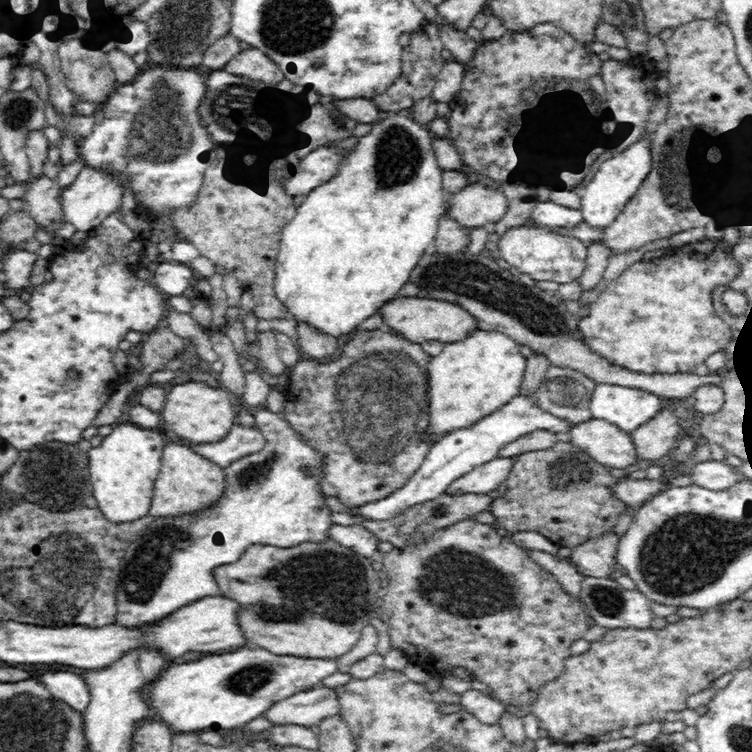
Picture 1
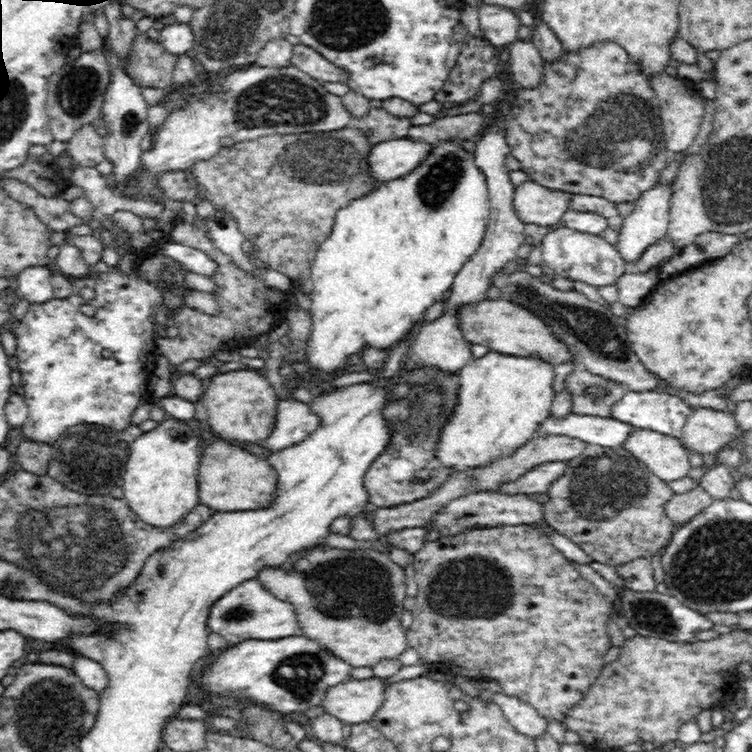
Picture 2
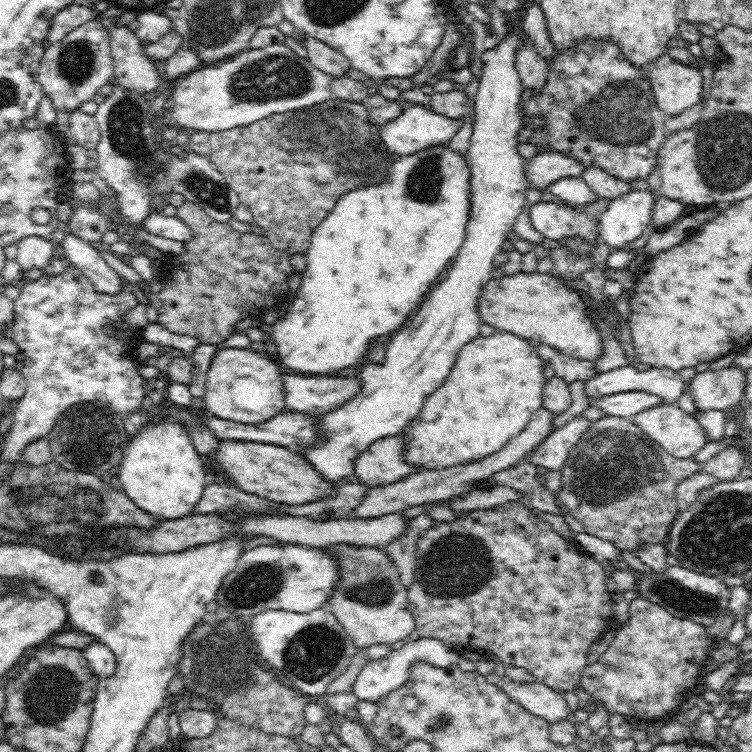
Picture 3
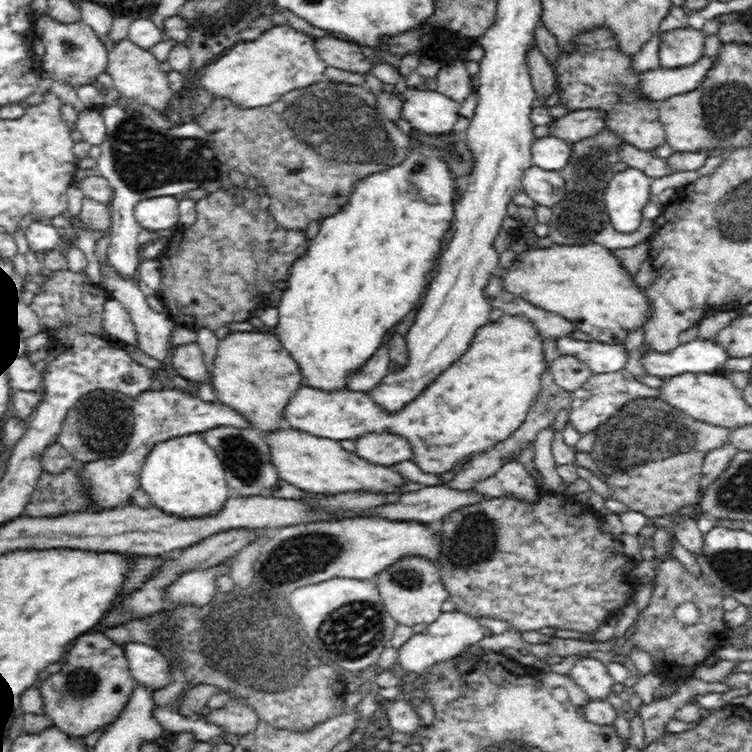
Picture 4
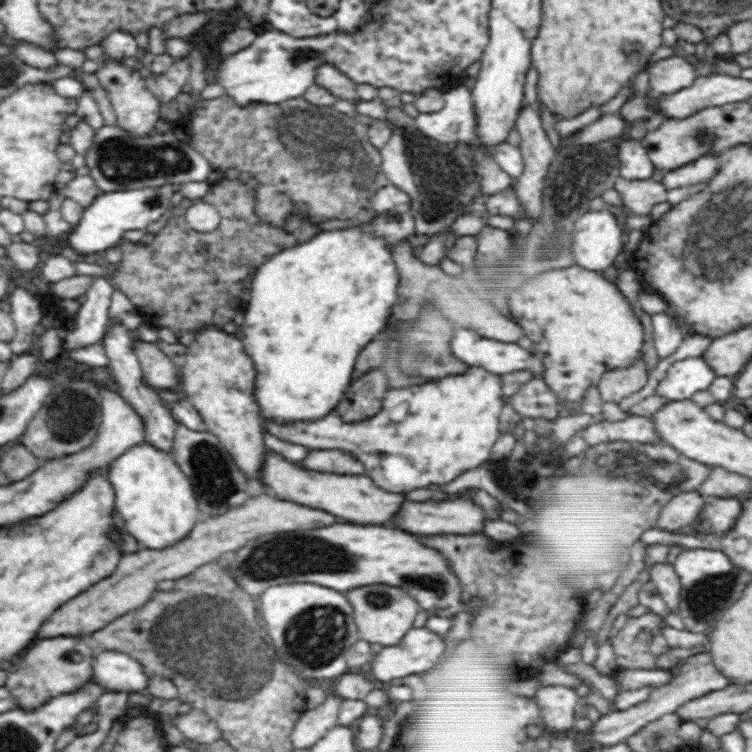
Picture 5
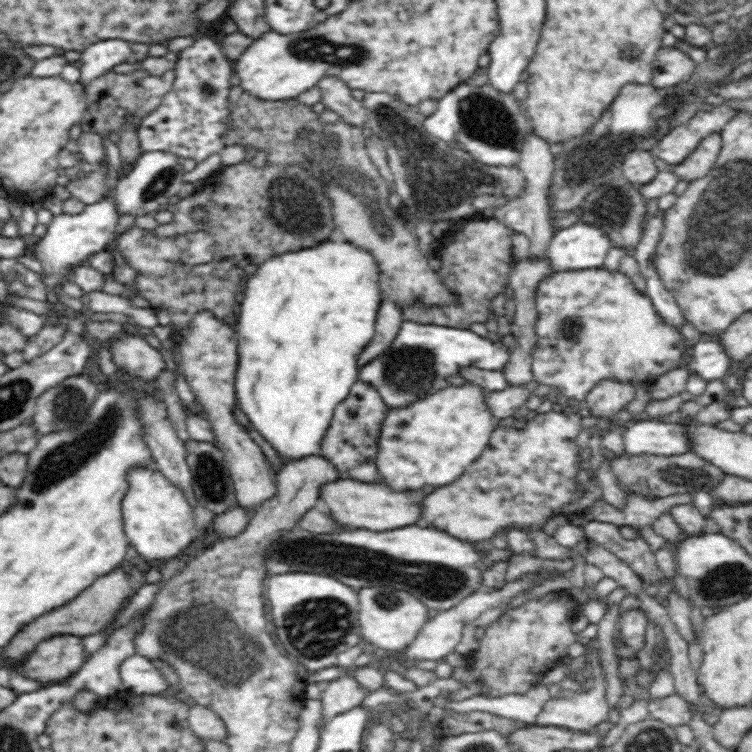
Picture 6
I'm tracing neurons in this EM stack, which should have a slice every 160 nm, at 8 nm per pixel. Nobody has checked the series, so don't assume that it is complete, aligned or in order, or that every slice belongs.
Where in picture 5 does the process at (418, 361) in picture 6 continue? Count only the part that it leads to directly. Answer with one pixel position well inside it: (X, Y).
(473, 349)

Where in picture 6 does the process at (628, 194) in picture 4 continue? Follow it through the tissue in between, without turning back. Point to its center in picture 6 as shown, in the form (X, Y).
(581, 247)

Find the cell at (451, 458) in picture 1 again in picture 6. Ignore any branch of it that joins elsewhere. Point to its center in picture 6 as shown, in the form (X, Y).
(710, 360)

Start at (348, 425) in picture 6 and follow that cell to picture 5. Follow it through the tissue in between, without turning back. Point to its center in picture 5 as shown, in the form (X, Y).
(364, 399)

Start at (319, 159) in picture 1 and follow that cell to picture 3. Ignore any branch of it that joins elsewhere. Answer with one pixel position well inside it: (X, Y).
(418, 128)

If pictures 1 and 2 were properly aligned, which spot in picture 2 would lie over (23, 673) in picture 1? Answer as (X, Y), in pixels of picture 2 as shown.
(52, 656)

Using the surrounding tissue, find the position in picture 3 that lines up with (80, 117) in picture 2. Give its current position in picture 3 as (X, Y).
(77, 99)

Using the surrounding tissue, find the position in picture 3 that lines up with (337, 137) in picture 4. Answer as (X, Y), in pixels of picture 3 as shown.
(334, 154)

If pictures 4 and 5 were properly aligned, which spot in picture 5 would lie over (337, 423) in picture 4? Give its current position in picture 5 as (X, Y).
(307, 436)

